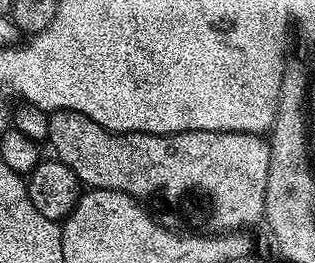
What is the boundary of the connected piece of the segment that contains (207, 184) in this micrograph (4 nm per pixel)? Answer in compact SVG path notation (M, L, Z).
M53 112L47 117L47 140L53 151L54 159L59 160L79 179L80 185L88 189L104 188L114 192L127 192L130 196L142 198L144 201L152 200L157 207L163 208L167 216L188 224L188 229L198 230L203 234L229 234L234 230L243 230L246 224L260 223L263 220L263 207L265 206L265 178L269 178L269 154L272 150L270 143L263 141L262 135L253 132L214 132L213 130L193 130L192 132L174 132L168 136L158 136L148 132L111 132L105 126L93 122L93 118L85 118L85 114L76 112Z

